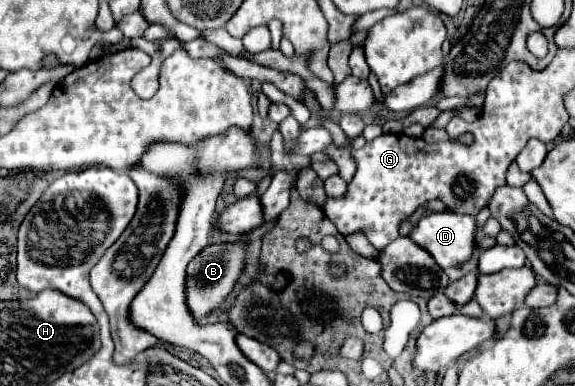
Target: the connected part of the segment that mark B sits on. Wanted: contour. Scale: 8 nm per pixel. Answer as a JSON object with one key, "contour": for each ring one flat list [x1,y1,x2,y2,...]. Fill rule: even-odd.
{"contour":[[224,243,224,245,208,245,188,267,186,279,186,293,188,293,188,307,194,311,196,319,204,319,210,315,224,297,232,291,242,267,244,267,244,245,242,243]]}

